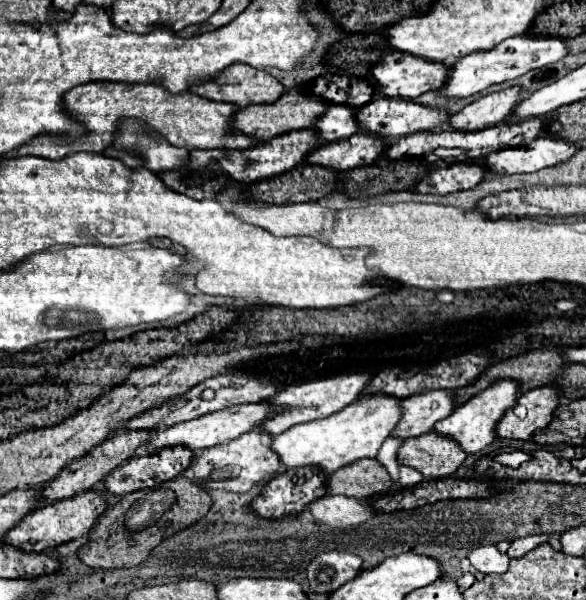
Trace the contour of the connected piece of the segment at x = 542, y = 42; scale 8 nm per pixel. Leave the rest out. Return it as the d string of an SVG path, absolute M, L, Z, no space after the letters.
M520 34L504 40L504 44L498 44L496 48L488 52L474 52L472 56L466 56L464 60L458 60L448 76L446 86L442 88L442 94L446 96L472 96L482 90L486 90L492 84L500 84L506 80L514 80L528 70L542 68L548 64L554 64L570 54L570 48L566 44L566 38L560 36L536 36L536 34Z

